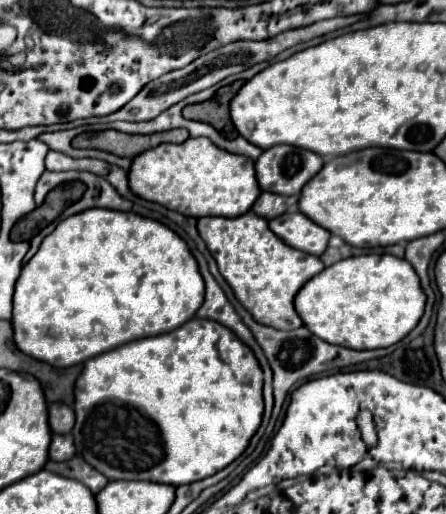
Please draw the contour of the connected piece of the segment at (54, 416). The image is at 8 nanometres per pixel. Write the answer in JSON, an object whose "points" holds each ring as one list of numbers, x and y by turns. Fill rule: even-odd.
{"points":[[54,402,48,408,50,428,54,434,70,434,74,426,74,410,62,402]]}

